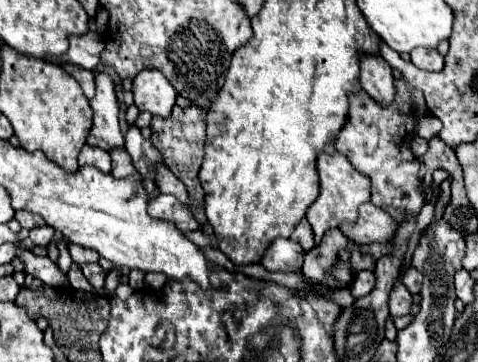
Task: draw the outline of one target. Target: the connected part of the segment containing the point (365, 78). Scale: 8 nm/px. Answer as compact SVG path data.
M364 55L360 59L360 83L362 89L380 105L392 105L396 99L394 73L382 57Z

